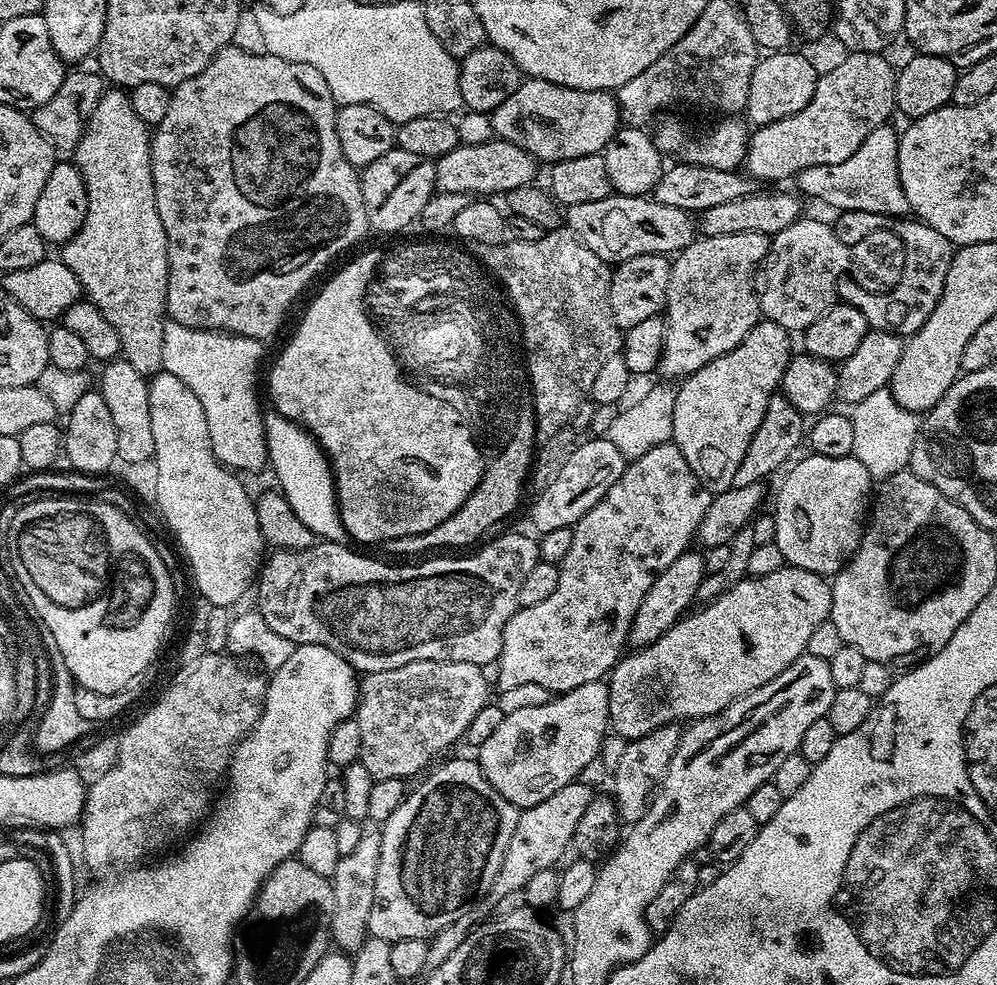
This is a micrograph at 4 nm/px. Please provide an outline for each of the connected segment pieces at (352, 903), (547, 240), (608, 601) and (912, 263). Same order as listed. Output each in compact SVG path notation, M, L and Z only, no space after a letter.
M365 831L358 846L350 854L341 856L338 870L331 876L334 890L334 914L330 918L332 944L345 954L355 954L369 937L370 910L374 906L374 886L378 882L378 858L382 854L379 831Z
M567 230L546 232L542 238L538 238L538 242L522 242L521 240L508 238L505 239L503 244L474 244L471 245L470 251L472 255L476 257L477 261L502 285L503 291L506 293L507 299L510 301L511 307L516 313L516 318L522 333L522 348L526 353L528 382L532 386L532 401L536 407L536 439L541 442L551 438L554 434L557 434L558 431L571 425L578 406L582 406L582 402L591 397L594 377L598 375L598 370L602 367L602 362L606 362L606 358L615 356L621 351L622 330L614 322L614 314L610 310L612 268L605 260L598 258L598 254L594 254L594 250L590 250L590 246L586 246L574 233Z
M671 442L656 444L650 450L646 450L646 454L635 457L625 467L622 478L618 478L618 482L614 482L614 486L610 486L607 494L593 508L586 510L586 514L582 514L580 521L572 528L570 551L566 554L566 558L562 558L562 562L558 566L560 570L558 587L554 590L554 594L550 594L550 598L538 602L538 606L517 608L516 613L510 618L510 622L506 622L502 634L500 659L496 661L498 678L495 687L500 692L505 692L506 690L514 690L514 686L533 684L534 686L542 686L550 694L559 694L574 690L574 686L583 686L585 682L604 680L625 651L630 626L634 622L634 614L638 614L638 606L642 606L642 598L646 598L646 590L650 590L650 586L654 586L654 578L658 578L658 574L662 574L662 570L666 570L666 566L670 566L670 562L674 562L674 558L678 558L684 552L689 551L691 544L688 543L694 540L694 537L699 533L702 514L706 514L712 498L713 493L709 492L708 487L696 477L694 470L690 470L686 458L682 458L682 450L678 450L676 444Z
M900 218L900 236L904 236L904 244L908 244L908 276L904 276L904 284L900 284L900 288L890 294L890 304L902 308L872 314L868 326L869 329L882 332L882 324L890 322L894 326L902 326L902 338L907 338L920 329L930 314L934 314L934 306L938 306L938 298L942 298L942 290L946 286L954 245L942 238L938 230L915 218Z

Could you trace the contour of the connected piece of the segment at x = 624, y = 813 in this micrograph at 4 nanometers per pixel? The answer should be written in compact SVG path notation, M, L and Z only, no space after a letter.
M667 724L637 740L629 740L623 745L620 757L616 760L616 777L612 780L616 809L625 825L637 824L650 810L652 797L656 795L666 770L680 745L682 728L680 724Z

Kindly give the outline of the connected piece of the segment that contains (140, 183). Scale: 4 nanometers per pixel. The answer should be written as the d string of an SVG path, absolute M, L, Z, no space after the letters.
M109 87L98 106L94 106L94 114L90 114L84 136L74 149L74 163L80 169L86 186L86 222L82 222L82 230L59 249L59 259L74 270L81 293L94 307L102 310L102 318L118 330L122 358L134 366L138 374L151 378L164 366L162 334L168 316L168 243L154 198L150 128L142 122L142 118L138 118L138 114L134 114L131 95L125 89Z

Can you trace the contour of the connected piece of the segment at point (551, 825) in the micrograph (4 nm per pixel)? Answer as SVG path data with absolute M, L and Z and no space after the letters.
M573 782L562 786L562 790L554 790L550 798L542 798L542 802L521 811L518 826L514 826L514 835L510 837L510 846L506 846L506 858L502 858L502 870L498 870L498 878L494 878L494 886L490 886L487 896L469 904L462 918L450 922L450 926L443 928L437 936L431 937L428 945L429 969L442 966L442 962L446 962L446 958L450 958L450 954L454 954L454 950L458 950L458 946L466 942L473 928L495 913L498 898L503 898L511 892L523 892L526 882L530 882L530 878L534 878L538 870L556 868L565 859L563 856L572 848L574 830L578 827L586 806L590 806L593 795L593 785Z

